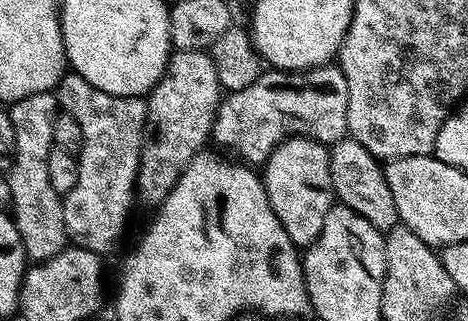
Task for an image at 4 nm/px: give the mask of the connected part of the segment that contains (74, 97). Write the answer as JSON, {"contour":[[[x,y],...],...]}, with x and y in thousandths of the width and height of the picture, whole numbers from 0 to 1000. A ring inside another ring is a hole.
{"contour":[[[150,218],[120,277],[124,333],[171,380],[175,461],[162,477],[162,579],[130,614],[128,698],[165,769],[229,791],[269,723],[278,657],[291,639],[295,508],[303,411],[312,399],[312,315],[299,299],[241,299]]]}

